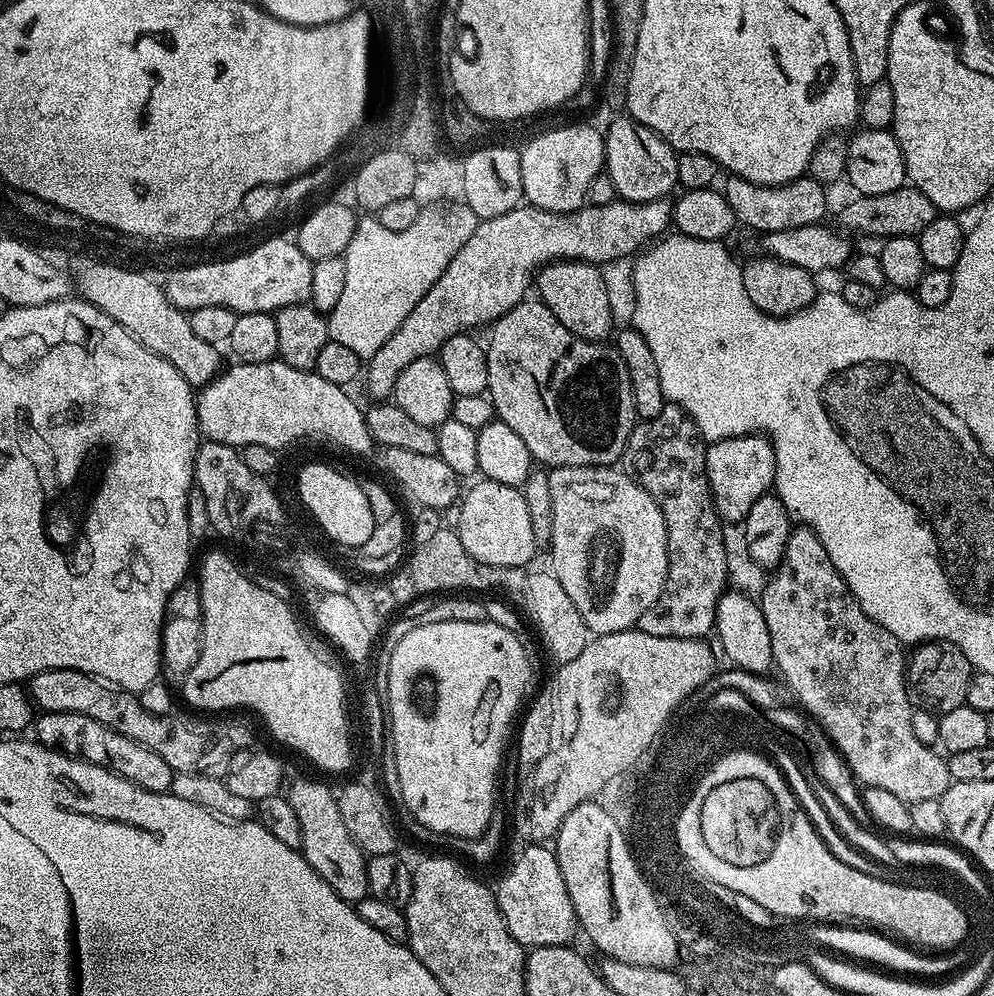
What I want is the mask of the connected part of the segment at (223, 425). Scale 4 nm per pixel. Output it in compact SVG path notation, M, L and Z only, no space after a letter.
M283 362L233 365L199 389L196 422L205 441L226 443L236 449L253 444L283 450L303 436L321 436L356 456L374 448L365 409L360 409L341 385L326 382L314 370L303 372Z

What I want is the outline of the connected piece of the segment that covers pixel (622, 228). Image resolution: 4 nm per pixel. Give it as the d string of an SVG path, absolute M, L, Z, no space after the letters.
M617 198L613 204L607 204L606 206L585 206L583 208L579 208L576 212L547 212L541 208L521 206L515 208L514 210L510 210L506 214L498 214L498 218L490 218L489 220L479 221L476 225L476 229L474 230L474 234L470 234L468 241L460 247L456 257L452 259L444 273L438 278L438 282L434 282L434 286L430 286L430 290L426 290L426 294L422 297L422 299L420 299L418 306L414 306L414 310L410 310L410 314L406 314L406 322L402 322L402 326L398 326L398 330L394 330L394 334L390 334L390 338L386 338L386 342L383 346L381 346L380 349L367 361L366 380L368 376L368 392L374 399L376 399L373 401L387 401L389 397L395 393L398 378L412 362L418 362L420 358L426 358L427 356L435 357L437 353L439 353L440 347L443 346L450 338L471 333L473 330L476 330L472 328L480 328L483 324L485 324L485 326L491 326L496 323L498 318L502 318L502 314L506 314L511 310L511 308L518 306L521 300L525 299L525 297L529 295L530 289L534 284L534 277L537 273L539 273L540 269L543 268L544 265L555 264L557 260L584 260L587 264L605 266L604 264L610 263L611 260L620 260L623 256L633 255L632 257L635 257L641 249L661 239L661 237L669 231L670 225L674 220L674 208L671 203L668 203L669 201L667 199L662 199L651 200L645 204L629 204L628 201Z

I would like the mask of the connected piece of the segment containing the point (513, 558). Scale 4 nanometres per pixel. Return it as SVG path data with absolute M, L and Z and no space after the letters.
M483 478L477 479L472 489L463 493L459 501L460 528L458 535L466 553L478 562L490 566L525 567L536 556L538 545L534 525L530 522L530 509L520 488L506 486Z

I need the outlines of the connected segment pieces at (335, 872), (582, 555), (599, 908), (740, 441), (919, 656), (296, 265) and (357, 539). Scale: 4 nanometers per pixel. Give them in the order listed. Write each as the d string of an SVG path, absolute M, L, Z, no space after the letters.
M296 780L287 785L286 795L298 822L302 825L302 842L299 851L303 852L306 862L323 880L334 889L343 900L359 902L369 895L368 861L369 857L354 842L346 822L342 822L342 810L338 810L337 793L331 792L316 780Z
M562 466L548 472L548 481L550 482L550 498L554 498L552 543L550 545L550 551L552 551L550 571L552 575L558 578L558 582L562 582L562 590L566 590L566 594L570 594L570 602L574 602L574 606L578 606L578 614L582 614L582 622L586 622L589 633L605 636L606 634L635 629L640 623L642 614L646 614L646 610L650 610L650 606L654 606L654 602L658 602L658 598L664 593L664 583L668 577L668 531L658 502L654 502L651 494L638 481L632 479L627 472L616 466L607 468Z
M600 802L579 804L562 822L554 837L554 851L558 858L558 866L562 870L562 882L566 882L566 890L570 894L570 902L574 902L574 914L581 933L588 935L588 940L607 959L618 962L630 962L634 966L652 966L654 968L672 968L676 955L682 952L681 945L676 943L670 926L666 926L666 918L662 918L662 910L656 901L645 875L640 870L637 857L626 846L619 842L616 824L611 811Z
M763 434L714 440L707 445L704 457L708 485L717 514L721 521L739 525L746 514L750 514L750 506L754 506L754 502L758 502L758 498L762 498L773 487L776 459L771 440Z
M925 640L923 644L915 645L906 660L904 670L904 686L908 689L908 701L913 708L930 710L935 716L946 715L950 710L958 710L966 704L966 690L970 687L970 678L974 671L973 665L968 661L968 656L956 644L945 640Z
M276 236L273 240L264 240L257 248L244 252L241 256L232 256L229 260L200 262L200 282L166 282L168 301L185 314L202 310L204 306L222 306L237 314L258 314L259 312L280 312L295 304L308 304L312 299L313 261L302 254L302 250L291 239L283 240Z
M308 464L300 472L300 477L296 480L296 488L299 499L306 499L316 515L324 524L324 529L333 535L339 536L340 540L346 541L348 546L359 546L366 542L366 538L370 538L370 534L374 534L374 526L376 519L374 514L370 514L370 502L366 502L366 494L362 494L359 483L348 476L343 476L336 468L331 468L328 464Z

